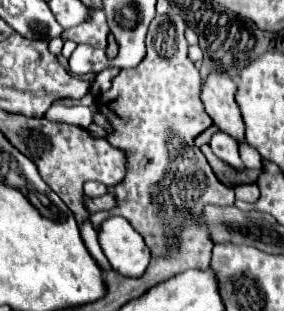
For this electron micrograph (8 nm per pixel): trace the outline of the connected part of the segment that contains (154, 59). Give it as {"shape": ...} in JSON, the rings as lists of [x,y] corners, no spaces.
{"shape":[[[159,16],[159,18],[153,18],[149,26],[147,54],[141,60],[141,64],[129,70],[121,70],[117,78],[113,80],[113,88],[95,98],[97,108],[107,114],[109,122],[115,128],[115,132],[109,134],[107,140],[127,152],[129,172],[123,184],[119,184],[119,188],[113,188],[113,192],[117,194],[119,206],[113,210],[103,210],[93,214],[91,224],[99,232],[99,226],[105,218],[123,216],[145,238],[145,244],[151,250],[151,264],[147,268],[147,290],[183,270],[189,270],[189,268],[207,270],[211,262],[213,242],[207,236],[207,230],[203,228],[203,224],[199,222],[201,210],[207,204],[231,206],[235,202],[233,188],[227,188],[221,180],[217,180],[217,176],[209,168],[201,150],[193,146],[193,138],[213,124],[213,120],[209,118],[209,114],[205,112],[199,100],[199,84],[201,84],[199,70],[195,70],[193,62],[187,58],[183,18]]]}

